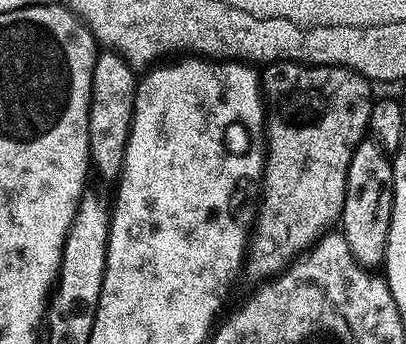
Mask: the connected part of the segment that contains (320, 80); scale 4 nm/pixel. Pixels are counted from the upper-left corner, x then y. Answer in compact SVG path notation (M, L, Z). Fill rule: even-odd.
M281 61L279 63L269 63L259 72L260 85L262 88L262 99L266 104L266 150L264 158L262 160L262 175L264 171L264 196L258 200L258 207L264 210L264 239L260 239L260 243L284 243L284 247L298 247L302 251L311 248L315 244L316 240L321 235L325 234L329 230L328 227L332 222L334 224L341 218L343 213L344 200L340 198L340 191L346 193L347 191L347 171L350 169L351 158L354 157L356 146L366 139L366 132L368 131L368 122L370 121L370 113L373 105L372 87L373 84L369 80L365 79L364 76L359 75L357 71L351 71L349 67L326 67L323 65L309 65L307 63L297 63L295 61Z

